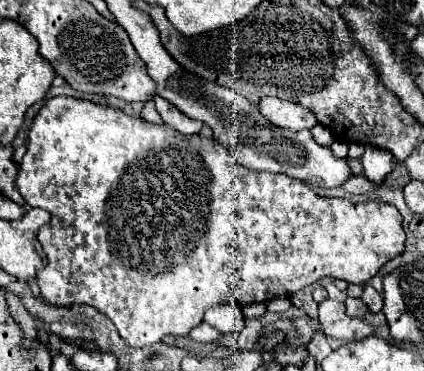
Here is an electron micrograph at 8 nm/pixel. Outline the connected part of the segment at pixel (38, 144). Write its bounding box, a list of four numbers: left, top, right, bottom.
[16,96,406,348]

